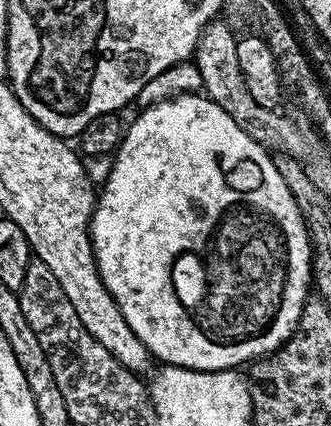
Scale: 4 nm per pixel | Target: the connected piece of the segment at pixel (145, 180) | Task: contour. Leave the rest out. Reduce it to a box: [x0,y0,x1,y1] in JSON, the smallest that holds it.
[89,93,313,370]

